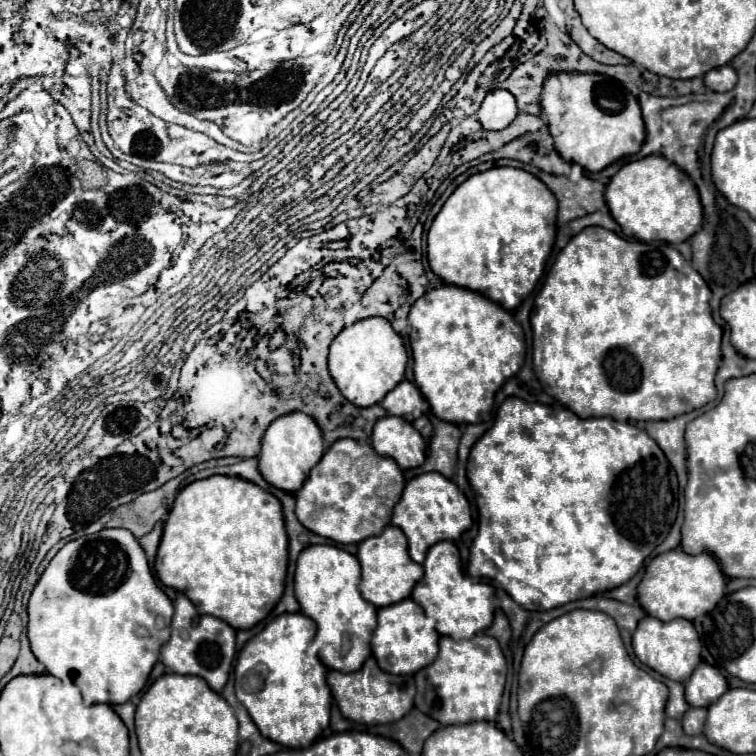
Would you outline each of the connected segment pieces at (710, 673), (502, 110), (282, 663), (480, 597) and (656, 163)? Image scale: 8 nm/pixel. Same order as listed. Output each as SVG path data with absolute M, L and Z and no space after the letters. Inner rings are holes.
M701 662L691 674L691 678L685 682L685 698L689 706L707 708L721 694L725 694L727 688L727 680L717 668L707 662Z
M497 88L485 96L475 118L481 122L485 130L503 130L515 120L517 114L519 110L515 106L513 94L507 94L507 90Z
M301 612L295 614L281 614L277 616L261 634L253 636L243 650L239 651L239 658L235 664L235 692L239 702L247 708L249 716L257 724L259 732L283 746L289 748L307 748L315 738L321 736L321 732L329 724L329 712L331 712L331 690L327 686L327 668L319 662L317 652L313 650L313 638L315 638L315 622L307 618ZM247 676L261 676L263 684L261 688L253 690L247 686Z
M437 542L427 552L423 562L425 576L413 588L413 602L417 602L427 616L435 618L435 630L441 636L449 636L453 640L467 640L483 630L487 630L493 622L495 612L495 588L489 584L477 584L466 574L459 564L459 550L453 542Z
M653 154L653 156L625 164L607 184L605 200L607 200L607 206L611 210L611 216L623 228L623 232L631 238L641 240L641 242L661 240L661 242L669 242L669 244L679 244L679 242L685 242L687 238L691 238L695 232L701 230L703 210L701 210L699 192L697 192L693 180L681 168L667 162L663 156Z

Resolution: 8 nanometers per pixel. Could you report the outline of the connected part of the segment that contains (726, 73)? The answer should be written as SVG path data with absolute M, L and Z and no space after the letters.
M725 64L725 66L721 66L721 68L715 68L715 70L711 70L711 72L705 74L705 86L707 86L709 90L727 92L727 90L731 90L735 84L737 84L737 72L735 72L729 64Z

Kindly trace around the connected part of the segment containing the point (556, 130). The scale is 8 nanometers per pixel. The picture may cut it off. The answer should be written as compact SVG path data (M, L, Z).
M553 72L543 80L539 106L559 156L589 172L601 172L619 158L637 154L645 140L645 124L637 98L603 74Z

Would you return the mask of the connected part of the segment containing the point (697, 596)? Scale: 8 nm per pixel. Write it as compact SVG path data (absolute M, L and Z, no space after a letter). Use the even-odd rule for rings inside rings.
M675 548L655 556L647 564L643 580L637 586L637 600L649 616L663 622L675 618L695 620L697 616L711 612L719 604L719 598L725 596L725 586L727 580L711 554L703 552L699 556L691 556L685 554L681 548Z

